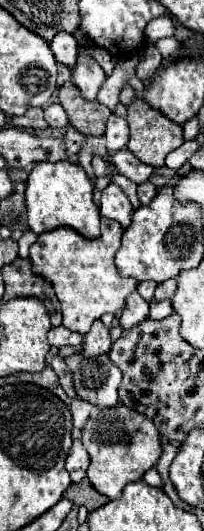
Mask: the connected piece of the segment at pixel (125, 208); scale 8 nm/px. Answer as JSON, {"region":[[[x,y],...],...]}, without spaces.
{"region":[[[108,184],[102,190],[102,202],[100,202],[100,214],[104,218],[116,220],[122,228],[128,228],[130,218],[132,218],[132,204],[130,200],[124,196],[124,192],[116,186],[116,184]]]}

